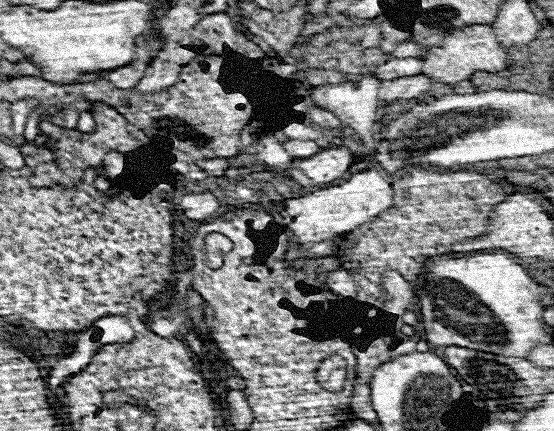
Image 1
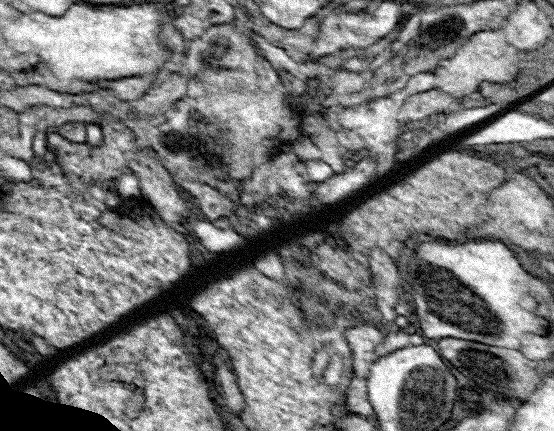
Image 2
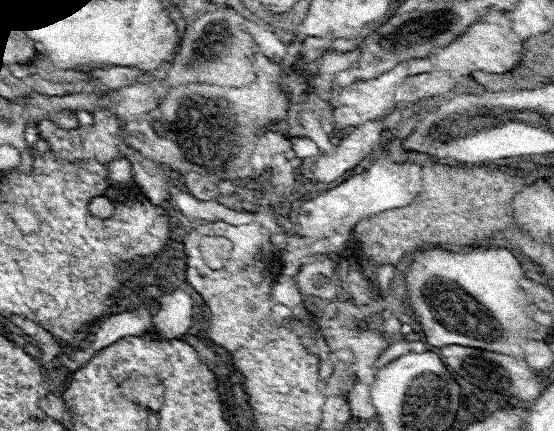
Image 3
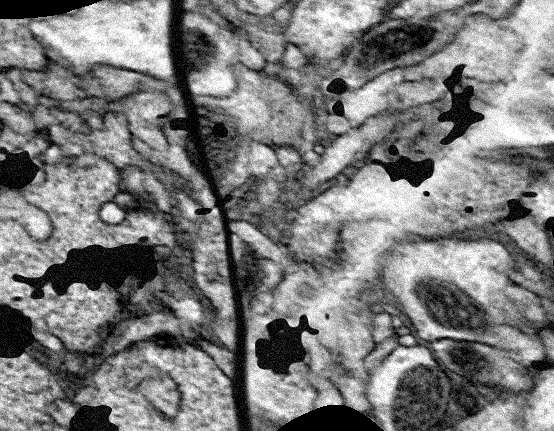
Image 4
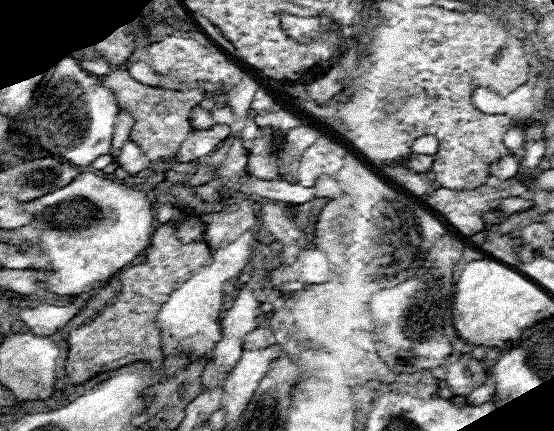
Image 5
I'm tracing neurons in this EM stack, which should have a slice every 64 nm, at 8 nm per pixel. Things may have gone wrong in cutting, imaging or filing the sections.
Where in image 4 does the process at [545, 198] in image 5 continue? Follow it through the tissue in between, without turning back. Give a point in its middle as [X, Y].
[26, 94]

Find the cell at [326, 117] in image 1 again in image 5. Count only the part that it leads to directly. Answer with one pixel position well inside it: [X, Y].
[257, 338]

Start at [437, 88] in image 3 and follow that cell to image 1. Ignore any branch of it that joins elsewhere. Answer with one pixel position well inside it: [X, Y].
[409, 87]

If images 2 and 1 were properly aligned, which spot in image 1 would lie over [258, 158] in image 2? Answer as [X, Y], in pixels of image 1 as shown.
[245, 138]

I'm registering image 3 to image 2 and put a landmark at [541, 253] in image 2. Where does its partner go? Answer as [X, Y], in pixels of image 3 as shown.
[546, 260]

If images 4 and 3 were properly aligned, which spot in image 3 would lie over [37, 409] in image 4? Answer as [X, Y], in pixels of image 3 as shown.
[30, 403]

